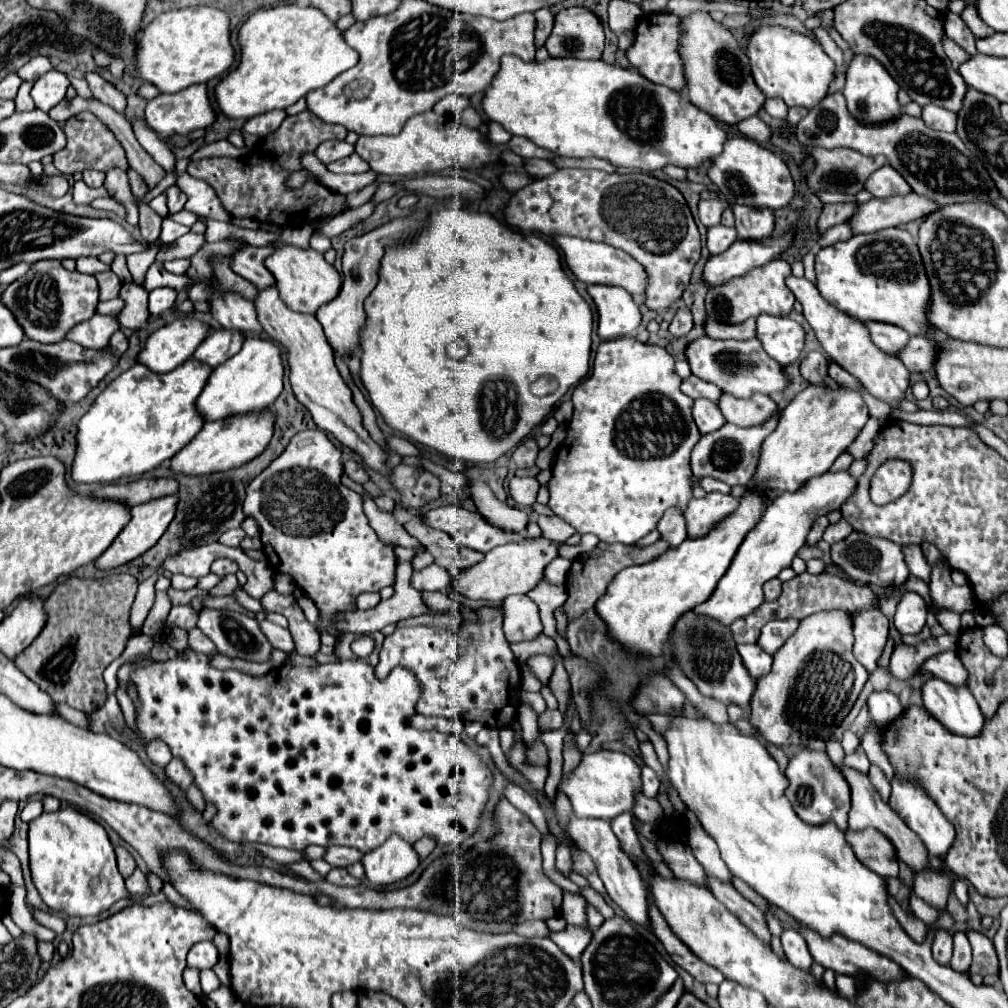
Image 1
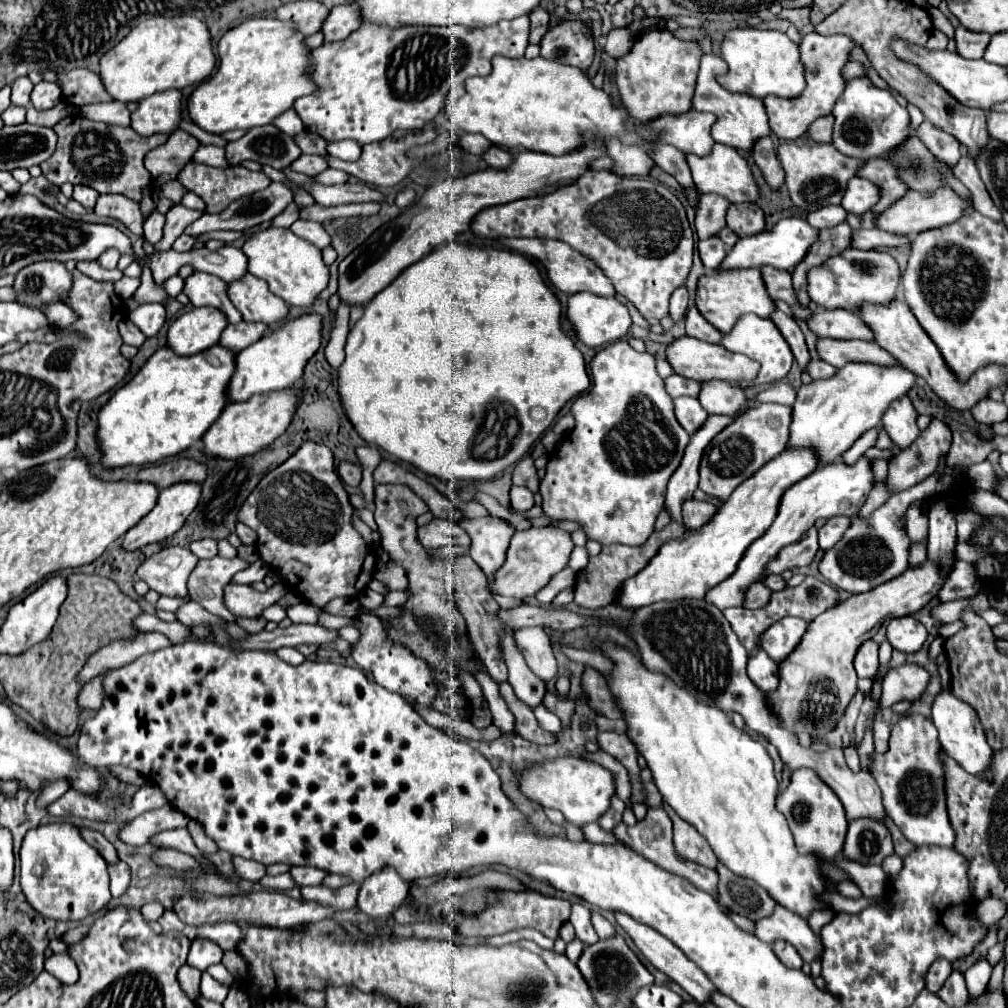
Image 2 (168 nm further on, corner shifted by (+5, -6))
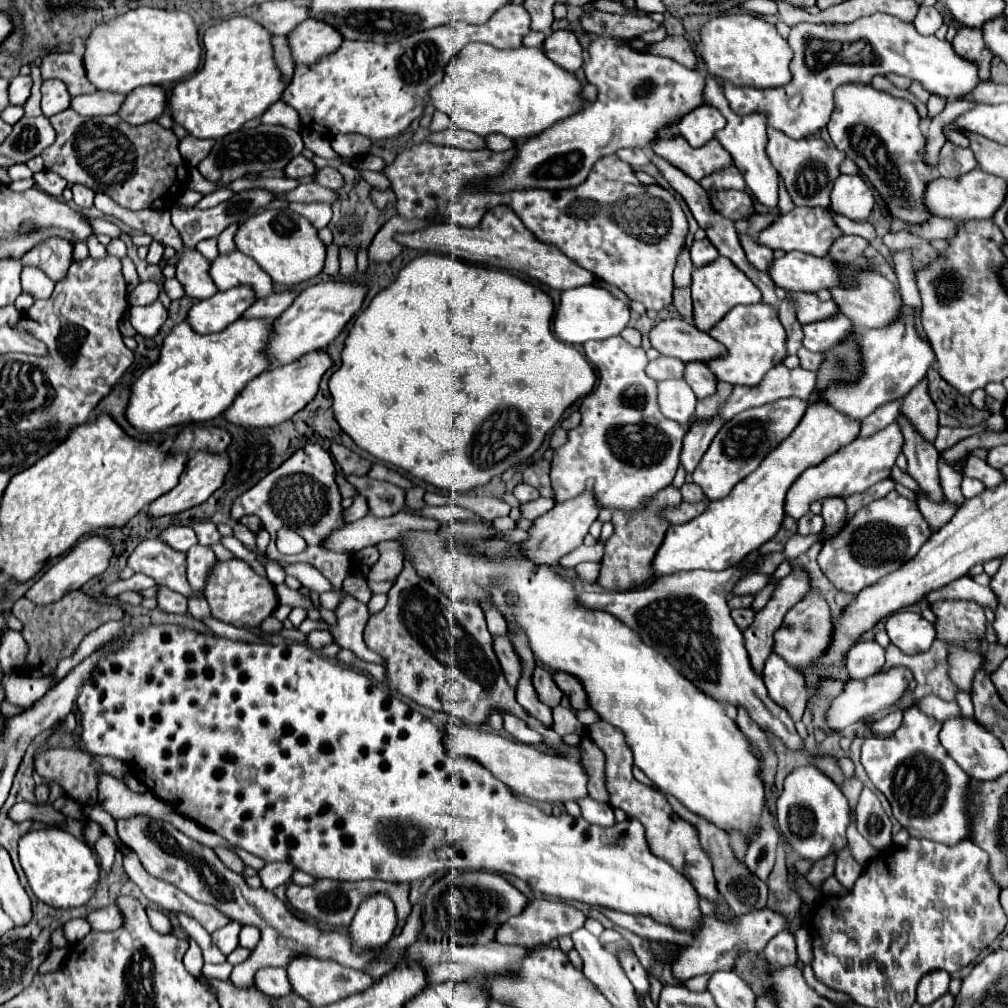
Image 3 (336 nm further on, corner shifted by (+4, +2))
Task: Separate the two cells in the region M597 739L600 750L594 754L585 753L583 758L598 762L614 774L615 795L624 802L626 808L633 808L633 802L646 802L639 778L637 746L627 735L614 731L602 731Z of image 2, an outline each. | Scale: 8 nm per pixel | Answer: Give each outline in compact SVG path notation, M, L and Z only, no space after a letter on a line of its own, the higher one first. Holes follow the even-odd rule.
M602 731L598 734L597 739L599 748L602 749L602 751L622 762L622 765L627 768L632 781L631 803L646 802L643 785L639 778L640 769L637 762L639 752L637 746L631 742L627 735L618 734L614 731Z
M602 749L596 751L594 754L585 753L583 758L598 762L600 765L607 767L615 778L615 795L617 795L622 802L626 805L626 808L633 808L631 803L632 796L632 781L631 776L622 762L610 756L610 754L602 751Z

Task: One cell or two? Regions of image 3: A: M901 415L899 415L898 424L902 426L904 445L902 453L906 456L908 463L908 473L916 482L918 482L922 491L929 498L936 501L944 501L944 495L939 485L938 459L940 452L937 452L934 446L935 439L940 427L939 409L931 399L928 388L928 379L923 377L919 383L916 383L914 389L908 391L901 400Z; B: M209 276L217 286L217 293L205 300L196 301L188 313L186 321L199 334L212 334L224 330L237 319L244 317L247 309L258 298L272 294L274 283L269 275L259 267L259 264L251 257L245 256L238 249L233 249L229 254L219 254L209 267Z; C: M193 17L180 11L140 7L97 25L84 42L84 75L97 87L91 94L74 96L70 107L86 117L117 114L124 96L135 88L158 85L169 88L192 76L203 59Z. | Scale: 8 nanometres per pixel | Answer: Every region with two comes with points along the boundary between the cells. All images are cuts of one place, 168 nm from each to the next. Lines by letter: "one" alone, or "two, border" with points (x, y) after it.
A: two, border (901, 413), (926, 443), (933, 444)
B: two, border (218, 291), (227, 289), (230, 286), (248, 284), (252, 287), (257, 299)
C: two, border (97, 90), (115, 91), (123, 97)

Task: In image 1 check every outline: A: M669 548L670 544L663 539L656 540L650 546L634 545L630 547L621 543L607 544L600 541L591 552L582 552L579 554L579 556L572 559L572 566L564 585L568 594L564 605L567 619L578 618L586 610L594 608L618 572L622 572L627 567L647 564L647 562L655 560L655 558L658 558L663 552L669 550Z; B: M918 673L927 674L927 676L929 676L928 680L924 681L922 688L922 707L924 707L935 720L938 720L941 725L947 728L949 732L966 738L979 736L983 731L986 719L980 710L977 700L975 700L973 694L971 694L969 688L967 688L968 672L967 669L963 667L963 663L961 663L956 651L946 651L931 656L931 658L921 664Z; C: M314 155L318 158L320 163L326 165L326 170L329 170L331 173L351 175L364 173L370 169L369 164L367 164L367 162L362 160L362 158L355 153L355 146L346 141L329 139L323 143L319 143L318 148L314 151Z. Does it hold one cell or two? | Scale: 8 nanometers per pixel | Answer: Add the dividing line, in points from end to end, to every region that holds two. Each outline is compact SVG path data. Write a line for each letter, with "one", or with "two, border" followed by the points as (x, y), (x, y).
A: one
B: two, border (929, 677), (934, 676), (949, 683), (965, 685)
C: two, border (354, 153), (339, 159), (325, 164)

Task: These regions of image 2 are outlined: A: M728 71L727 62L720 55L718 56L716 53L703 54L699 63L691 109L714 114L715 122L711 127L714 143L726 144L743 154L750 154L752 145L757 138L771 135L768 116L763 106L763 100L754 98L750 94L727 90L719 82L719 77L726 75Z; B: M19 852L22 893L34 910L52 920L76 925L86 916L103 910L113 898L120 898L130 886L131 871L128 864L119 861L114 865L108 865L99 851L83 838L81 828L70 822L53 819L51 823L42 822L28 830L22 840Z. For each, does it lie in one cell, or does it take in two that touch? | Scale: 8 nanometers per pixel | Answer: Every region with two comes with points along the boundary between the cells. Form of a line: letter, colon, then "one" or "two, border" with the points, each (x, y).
A: one
B: two, border (109, 865), (109, 890), (113, 897)

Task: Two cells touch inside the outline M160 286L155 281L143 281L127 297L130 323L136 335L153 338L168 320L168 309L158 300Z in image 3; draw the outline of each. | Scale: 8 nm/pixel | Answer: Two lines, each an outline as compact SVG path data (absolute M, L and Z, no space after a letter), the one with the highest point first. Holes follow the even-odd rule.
M143 281L127 297L127 303L132 306L148 306L158 300L160 286L155 281Z
M155 300L148 306L132 306L129 320L136 335L153 338L168 320L168 309L165 309L159 300Z

